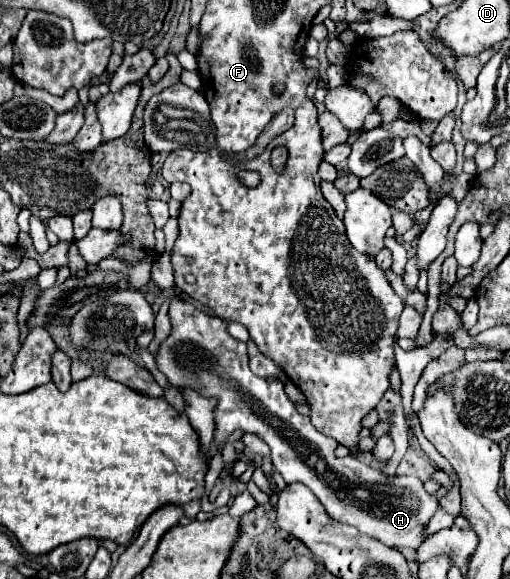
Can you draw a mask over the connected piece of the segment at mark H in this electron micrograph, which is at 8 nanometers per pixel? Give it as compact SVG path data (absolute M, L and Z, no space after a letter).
M173 297L169 303L169 319L171 319L173 333L159 347L159 353L155 357L157 367L173 387L179 387L179 389L191 387L191 389L199 391L201 395L217 399L217 407L215 407L215 443L217 445L223 443L235 429L243 429L243 431L251 431L251 433L259 435L269 445L273 467L281 473L281 477L287 483L307 485L313 491L313 495L323 503L323 507L327 509L331 519L353 525L359 533L369 535L369 537L385 543L387 547L393 547L393 549L407 547L407 549L415 549L415 551L419 549L419 545L427 537L427 531L425 531L427 523L439 509L437 499L425 491L423 481L419 477L385 475L381 469L369 467L351 455L339 459L335 455L335 447L337 447L335 441L323 437L323 433L313 429L309 417L303 417L297 413L295 405L291 403L291 399L287 397L287 393L283 389L283 383L277 379L271 381L271 379L257 377L249 369L247 345L233 339L227 333L227 329L225 329L227 323L223 319L201 311L193 303L187 303L179 297Z

